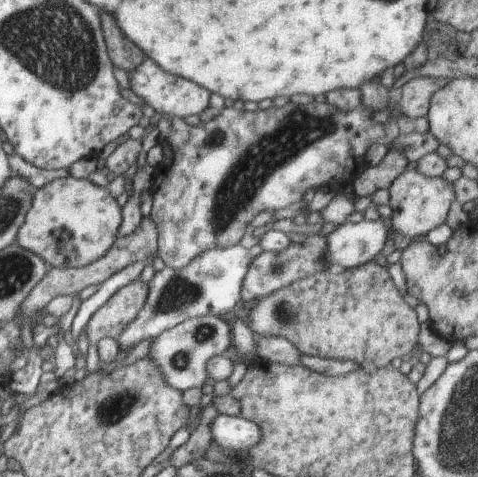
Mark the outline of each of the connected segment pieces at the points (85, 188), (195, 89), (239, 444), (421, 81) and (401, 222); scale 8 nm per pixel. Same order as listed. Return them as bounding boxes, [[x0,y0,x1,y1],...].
[[17,177,122,267],[127,56,211,119],[209,414,261,456],[398,77,452,120],[387,171,455,238]]

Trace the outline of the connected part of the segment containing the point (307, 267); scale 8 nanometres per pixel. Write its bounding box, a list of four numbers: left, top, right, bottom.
[242,234,326,300]

